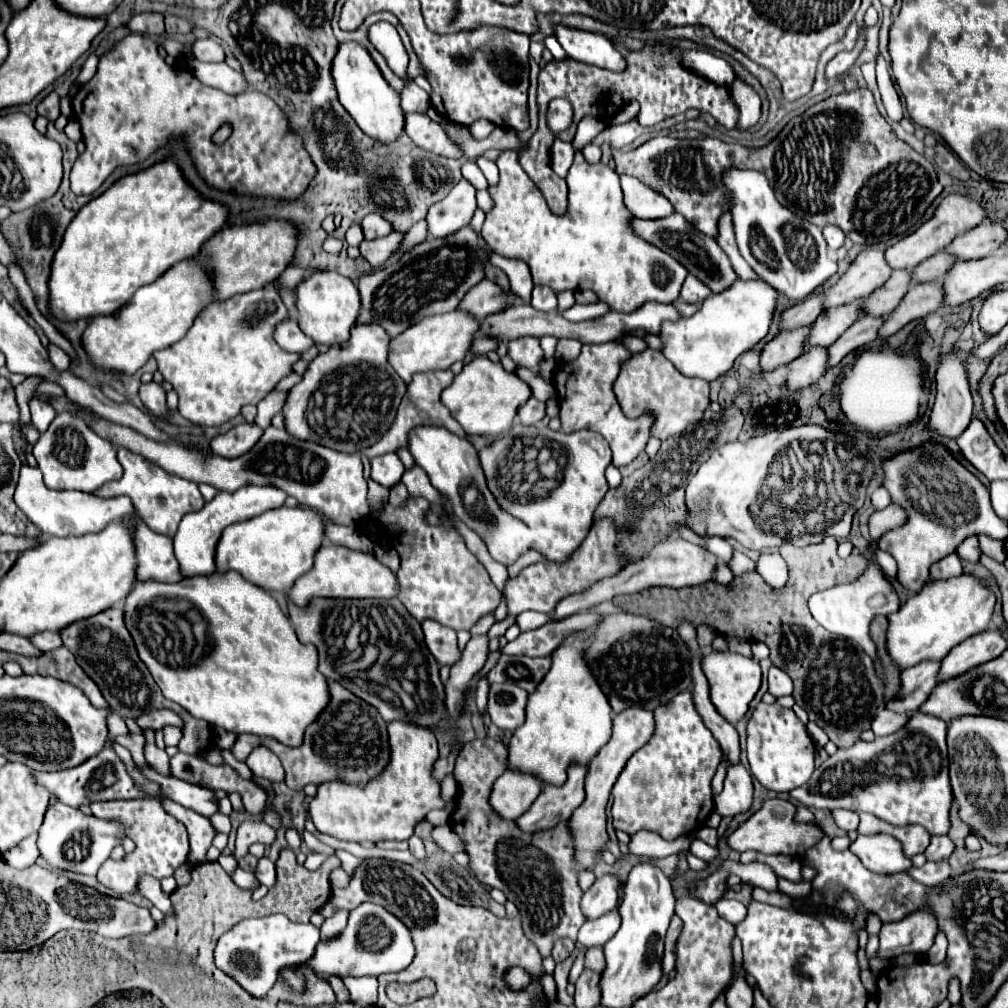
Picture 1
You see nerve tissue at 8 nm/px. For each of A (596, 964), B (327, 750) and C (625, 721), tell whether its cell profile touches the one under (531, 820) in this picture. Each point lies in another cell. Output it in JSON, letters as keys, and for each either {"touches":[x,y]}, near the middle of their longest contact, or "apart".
{"A":"apart","B":"apart","C":{"touches":[584,790]}}

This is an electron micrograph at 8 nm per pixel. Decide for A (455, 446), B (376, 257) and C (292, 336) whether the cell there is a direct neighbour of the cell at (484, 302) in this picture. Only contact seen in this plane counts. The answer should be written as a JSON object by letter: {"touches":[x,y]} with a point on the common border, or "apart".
{"A":"apart","B":"apart","C":"apart"}

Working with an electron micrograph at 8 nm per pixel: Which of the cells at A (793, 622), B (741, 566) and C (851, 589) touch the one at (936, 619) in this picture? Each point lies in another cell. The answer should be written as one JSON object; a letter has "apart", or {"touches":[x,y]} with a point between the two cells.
{"A":{"touches":[887,648]},"B":"apart","C":{"touches":[895,612]}}

